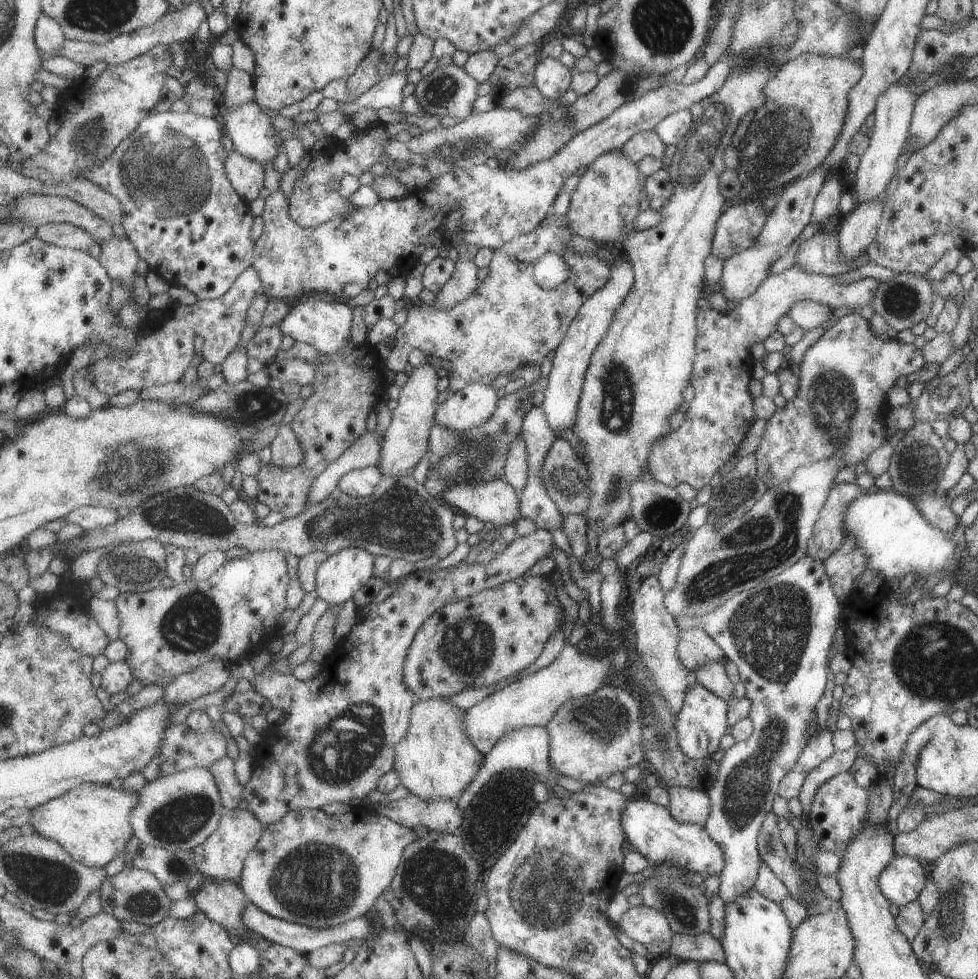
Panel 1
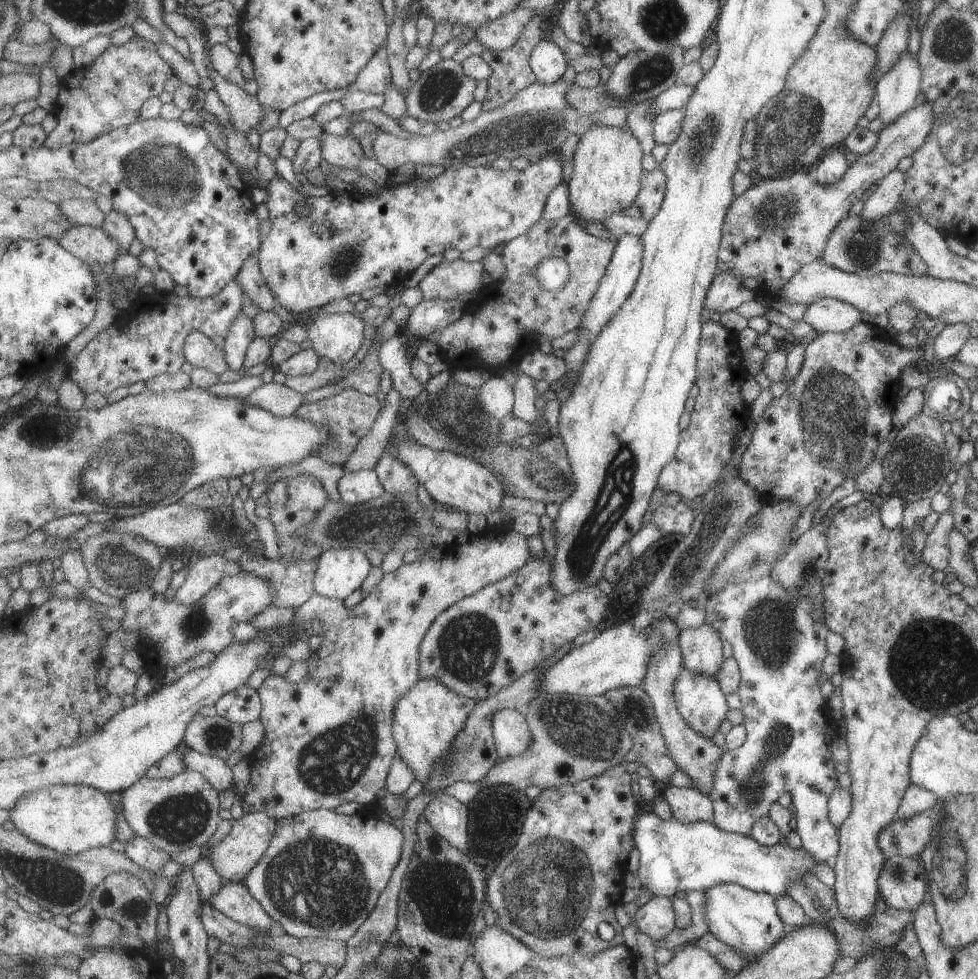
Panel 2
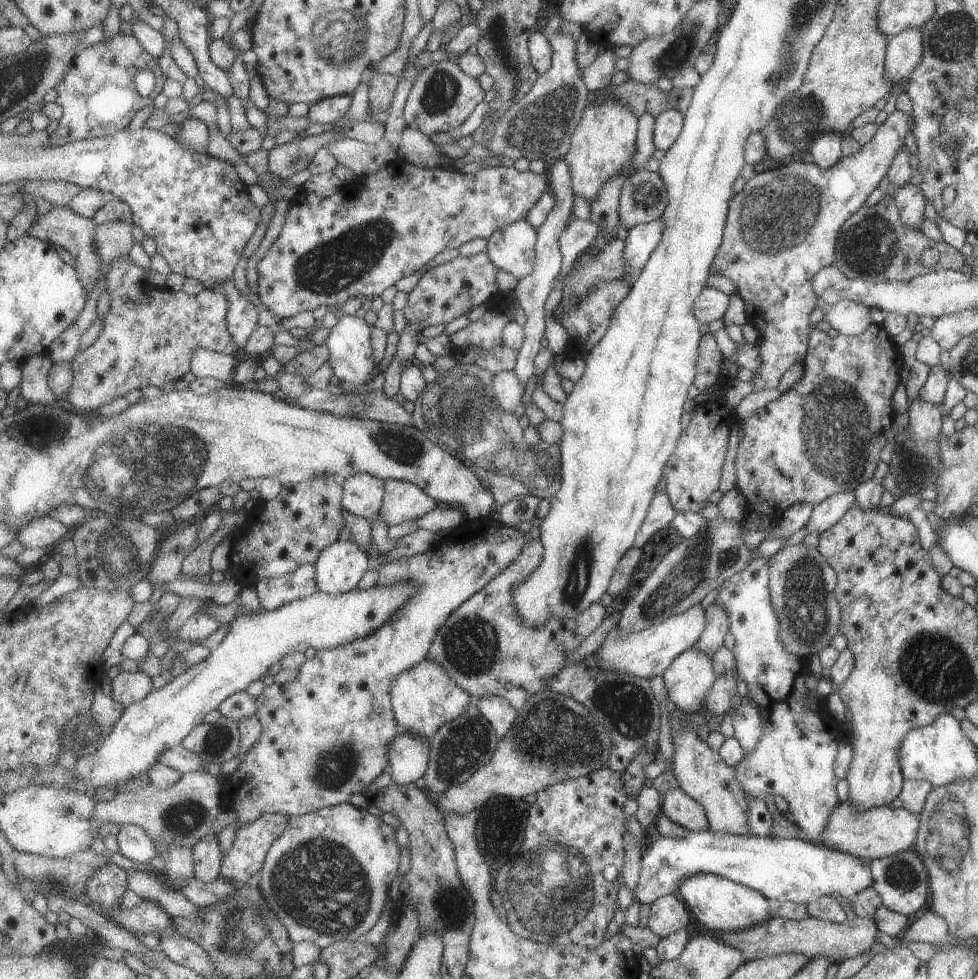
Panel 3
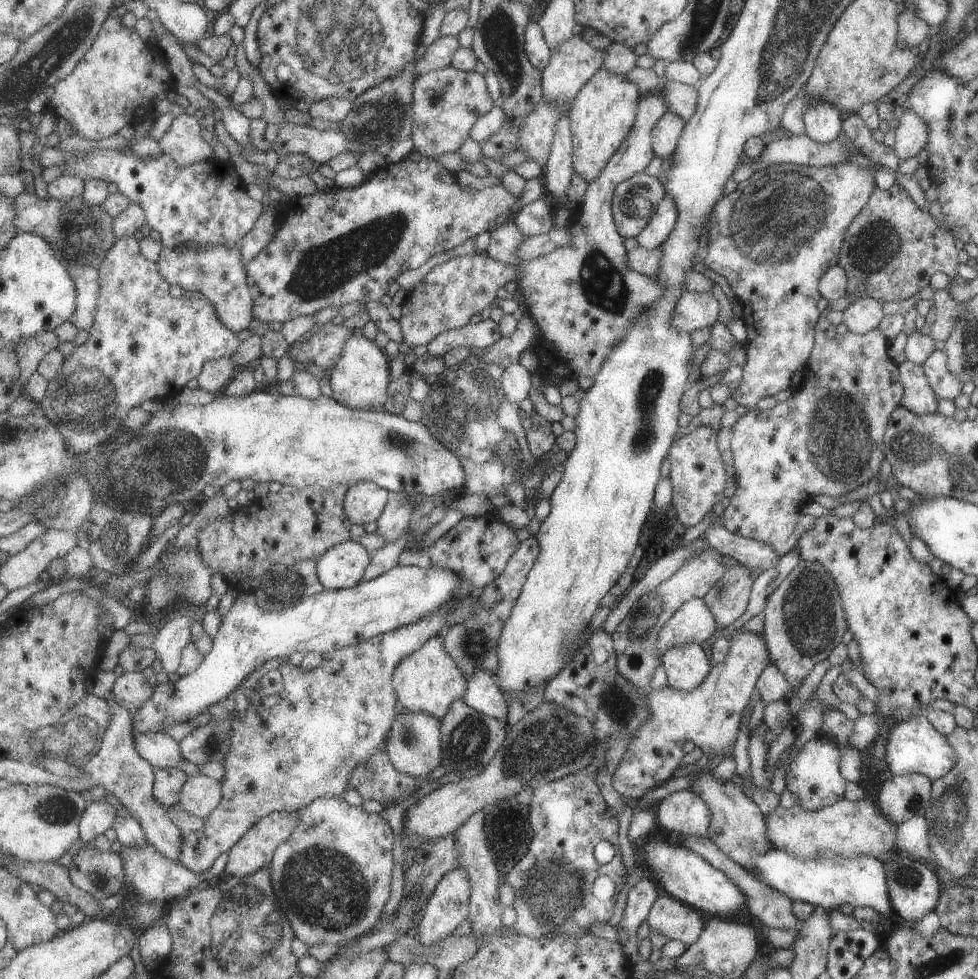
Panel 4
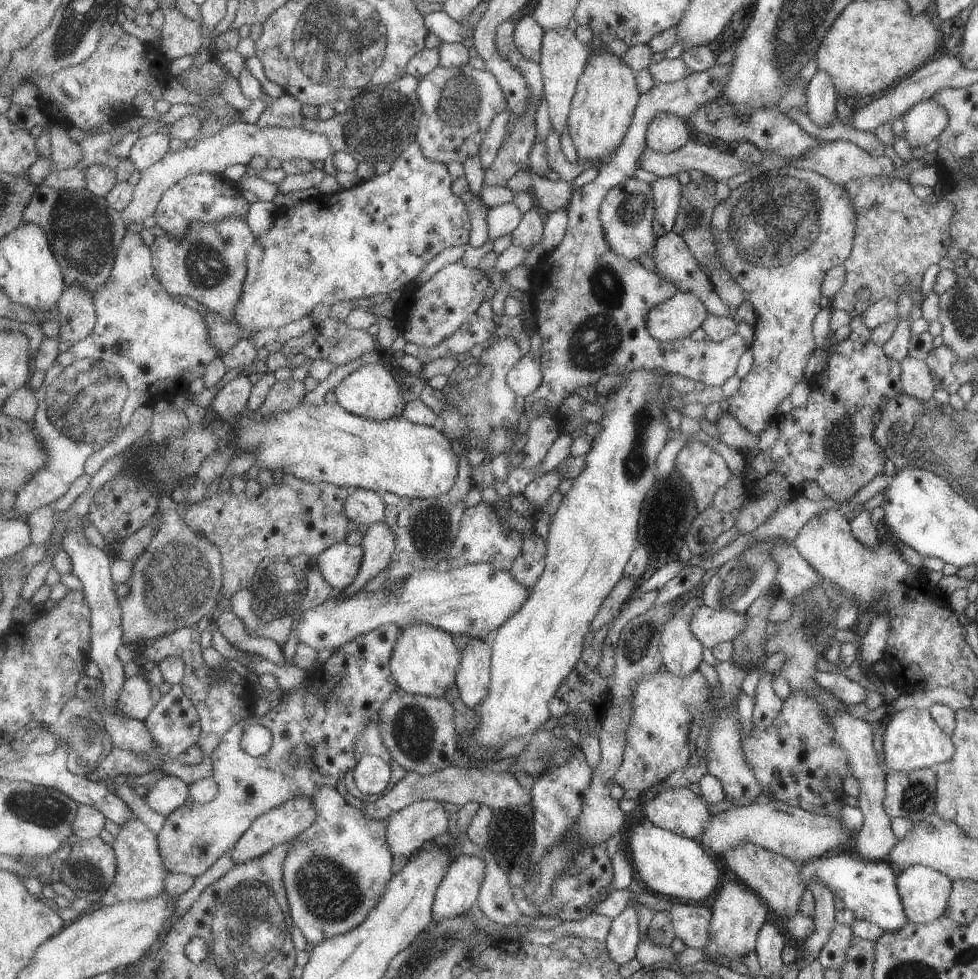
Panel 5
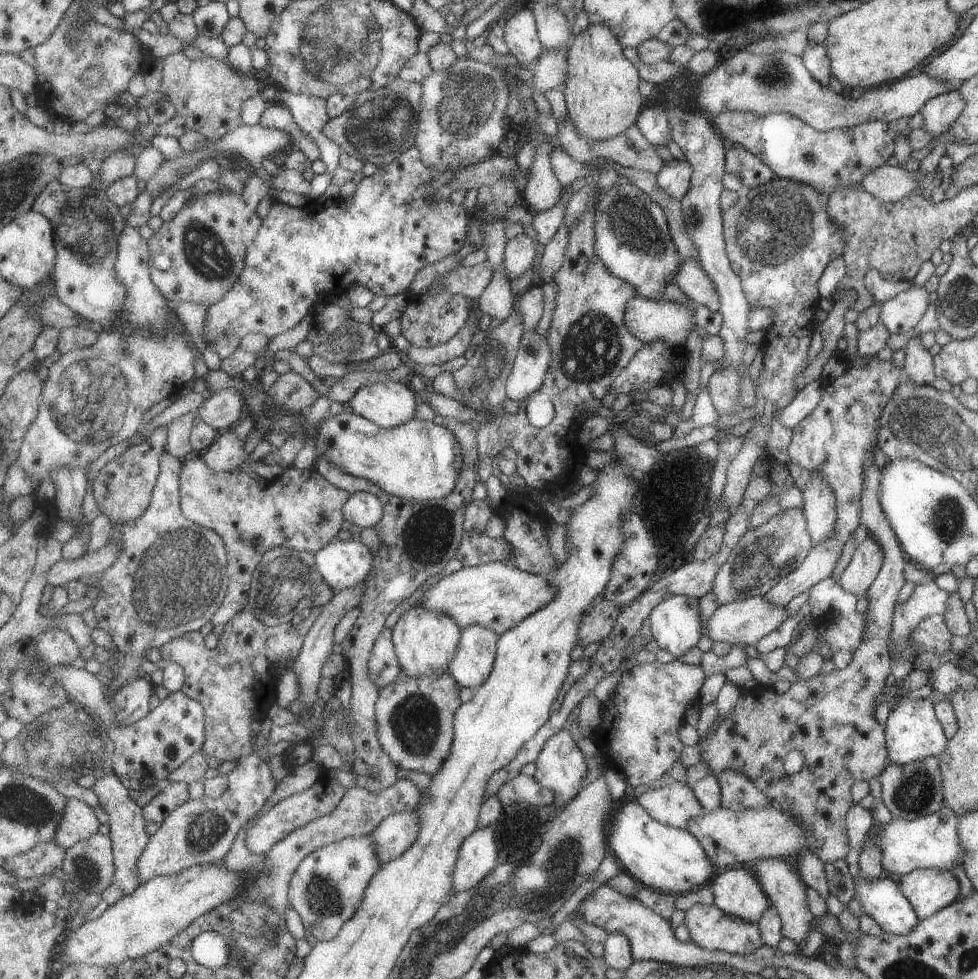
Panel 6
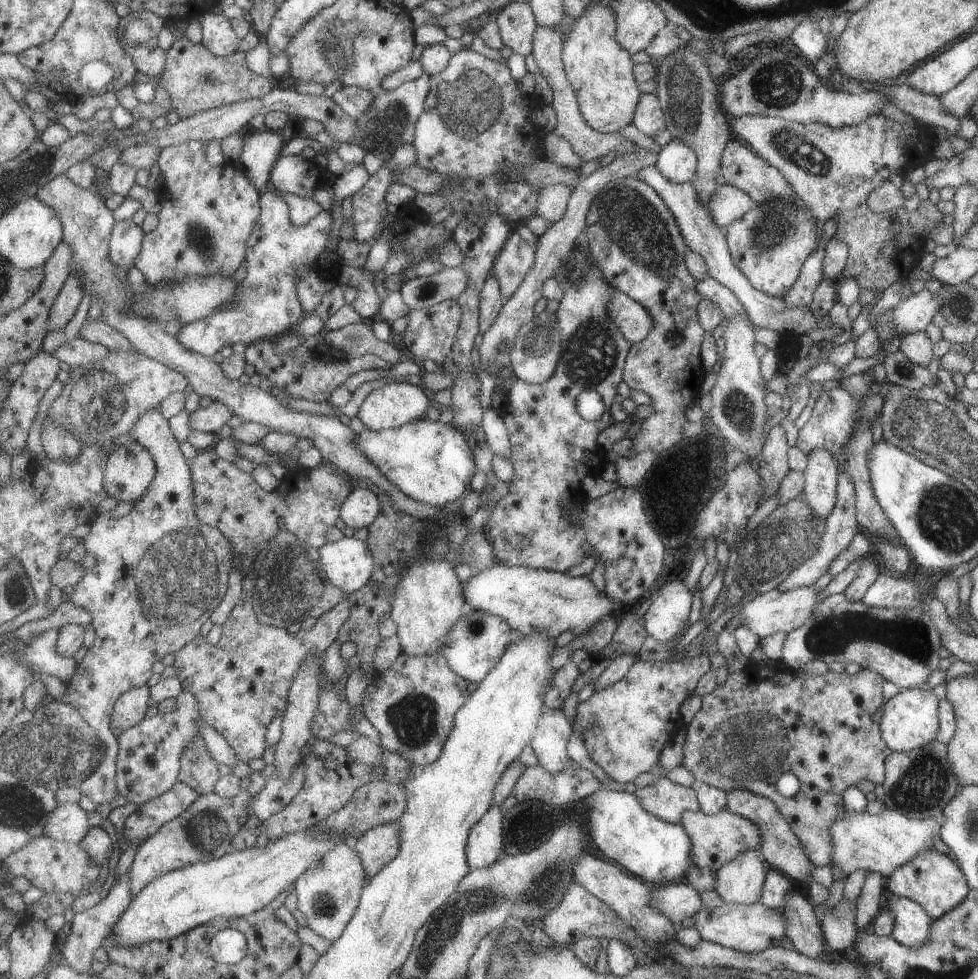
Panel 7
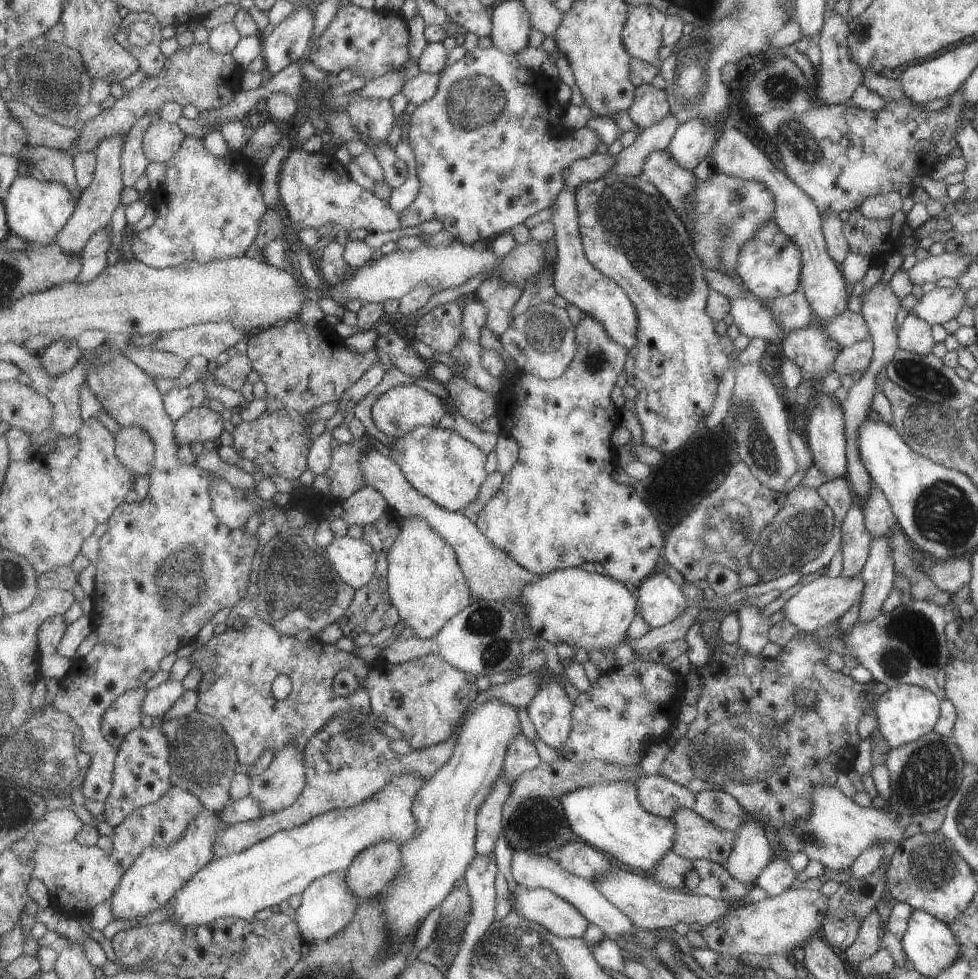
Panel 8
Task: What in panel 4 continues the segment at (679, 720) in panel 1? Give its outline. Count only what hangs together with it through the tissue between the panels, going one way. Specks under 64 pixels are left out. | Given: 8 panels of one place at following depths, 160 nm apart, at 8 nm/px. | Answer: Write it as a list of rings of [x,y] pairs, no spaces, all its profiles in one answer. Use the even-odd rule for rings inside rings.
[[[680,644],[662,654],[660,664],[667,677],[667,686],[688,691],[695,688],[711,670],[707,656],[699,644]]]

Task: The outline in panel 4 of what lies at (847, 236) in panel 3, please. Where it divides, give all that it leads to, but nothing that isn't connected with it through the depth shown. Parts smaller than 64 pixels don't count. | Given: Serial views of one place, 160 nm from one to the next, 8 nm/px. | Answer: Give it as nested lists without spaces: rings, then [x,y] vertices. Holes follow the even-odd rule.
[[[894,182],[884,191],[875,186],[867,204],[849,224],[841,246],[838,265],[847,274],[850,285],[849,294],[841,304],[863,297],[873,297],[882,302],[907,299],[925,288],[935,272],[943,272],[952,278],[958,264],[957,248],[947,227],[940,225],[927,211],[920,210],[901,185]]]

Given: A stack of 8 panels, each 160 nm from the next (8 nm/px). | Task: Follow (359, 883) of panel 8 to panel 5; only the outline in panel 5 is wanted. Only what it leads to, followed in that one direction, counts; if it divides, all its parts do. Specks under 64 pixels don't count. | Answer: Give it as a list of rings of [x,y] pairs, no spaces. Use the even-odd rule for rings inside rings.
[[[427,799],[414,802],[387,819],[387,840],[395,858],[410,858],[425,844],[445,837],[449,816],[441,801]]]

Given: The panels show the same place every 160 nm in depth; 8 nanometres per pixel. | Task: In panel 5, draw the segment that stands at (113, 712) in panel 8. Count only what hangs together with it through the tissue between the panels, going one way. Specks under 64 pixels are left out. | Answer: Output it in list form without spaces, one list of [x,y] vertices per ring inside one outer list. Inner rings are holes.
[[[142,672],[129,677],[121,689],[117,707],[131,719],[144,721],[156,705],[151,698],[152,685]]]

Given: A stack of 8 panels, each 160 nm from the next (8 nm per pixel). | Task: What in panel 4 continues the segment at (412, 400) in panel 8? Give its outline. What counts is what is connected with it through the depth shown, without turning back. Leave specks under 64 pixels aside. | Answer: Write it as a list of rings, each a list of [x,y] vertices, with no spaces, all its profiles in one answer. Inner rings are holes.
[[[354,330],[349,340],[343,347],[343,352],[339,362],[332,369],[330,376],[330,386],[334,392],[333,398],[339,403],[352,409],[365,409],[366,411],[384,410],[387,402],[387,386],[391,382],[390,358],[386,356],[385,350],[379,348],[371,340]]]

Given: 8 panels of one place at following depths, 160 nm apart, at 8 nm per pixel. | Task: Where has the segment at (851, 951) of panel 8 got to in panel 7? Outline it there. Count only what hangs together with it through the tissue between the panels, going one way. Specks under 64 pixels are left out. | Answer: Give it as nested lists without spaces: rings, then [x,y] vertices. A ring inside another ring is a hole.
[[[869,870],[865,872],[865,881],[856,900],[855,918],[853,918],[853,924],[859,931],[863,931],[871,923],[871,920],[880,913],[882,880],[883,876],[877,872]]]

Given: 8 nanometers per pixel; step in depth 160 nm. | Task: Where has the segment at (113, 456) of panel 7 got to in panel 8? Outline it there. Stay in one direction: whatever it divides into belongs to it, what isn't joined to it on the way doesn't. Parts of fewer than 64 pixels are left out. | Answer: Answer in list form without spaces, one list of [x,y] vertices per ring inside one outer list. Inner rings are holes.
[[[120,427],[116,436],[117,460],[135,472],[135,476],[150,476],[153,470],[156,446],[149,432],[143,428]]]

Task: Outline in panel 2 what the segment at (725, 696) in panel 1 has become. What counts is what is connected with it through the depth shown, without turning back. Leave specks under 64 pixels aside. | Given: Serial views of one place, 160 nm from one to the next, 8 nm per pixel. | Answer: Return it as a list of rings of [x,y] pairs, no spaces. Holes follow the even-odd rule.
[[[707,623],[680,629],[677,639],[683,655],[683,666],[694,673],[713,675],[722,665],[720,634]]]

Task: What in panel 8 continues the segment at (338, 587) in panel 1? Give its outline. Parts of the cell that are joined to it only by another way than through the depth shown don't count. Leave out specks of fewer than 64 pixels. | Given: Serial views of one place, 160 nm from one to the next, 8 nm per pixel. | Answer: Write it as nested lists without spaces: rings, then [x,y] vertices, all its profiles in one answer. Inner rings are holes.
[[[343,536],[337,537],[326,550],[334,569],[347,586],[362,588],[373,580],[378,556],[371,543]]]

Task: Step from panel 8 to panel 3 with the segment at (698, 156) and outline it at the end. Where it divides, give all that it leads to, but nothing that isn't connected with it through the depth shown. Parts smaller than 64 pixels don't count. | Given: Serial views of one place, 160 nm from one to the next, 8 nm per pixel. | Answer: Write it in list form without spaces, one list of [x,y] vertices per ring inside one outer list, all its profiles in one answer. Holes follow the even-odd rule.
[[[660,217],[648,223],[635,225],[627,231],[622,257],[628,264],[628,272],[621,278],[629,284],[634,280],[642,266],[647,262],[651,251],[657,246],[662,229]]]

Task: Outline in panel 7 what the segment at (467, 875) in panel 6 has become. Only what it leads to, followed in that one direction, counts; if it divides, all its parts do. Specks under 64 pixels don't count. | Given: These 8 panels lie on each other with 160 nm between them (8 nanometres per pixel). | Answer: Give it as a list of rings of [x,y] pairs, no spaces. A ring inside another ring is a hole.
[[[492,806],[471,830],[467,842],[469,870],[489,868],[504,857],[504,814],[502,806]]]

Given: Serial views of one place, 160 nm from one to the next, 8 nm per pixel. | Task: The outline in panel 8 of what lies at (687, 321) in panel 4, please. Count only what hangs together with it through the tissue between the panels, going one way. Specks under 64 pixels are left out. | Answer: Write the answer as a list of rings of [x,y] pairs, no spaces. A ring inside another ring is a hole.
[[[571,188],[561,190],[557,202],[550,207],[551,222],[554,224],[554,236],[559,244],[559,256],[554,274],[554,286],[558,294],[574,305],[584,314],[591,314],[597,322],[601,322],[605,332],[617,344],[631,349],[636,342],[637,310],[625,292],[609,278],[600,274],[585,258],[577,225],[577,208],[575,194]]]

